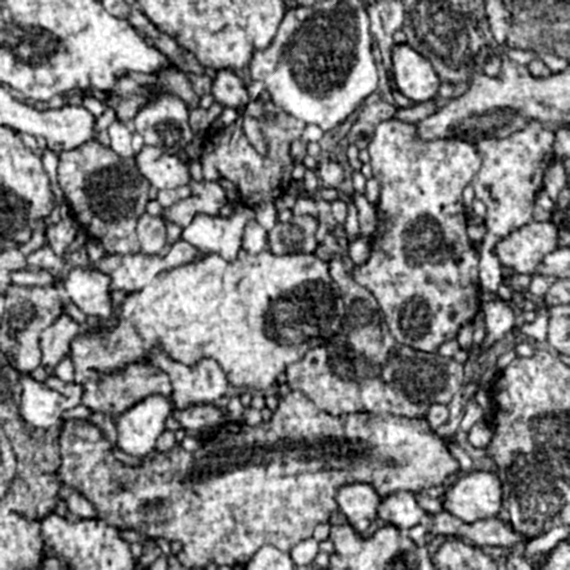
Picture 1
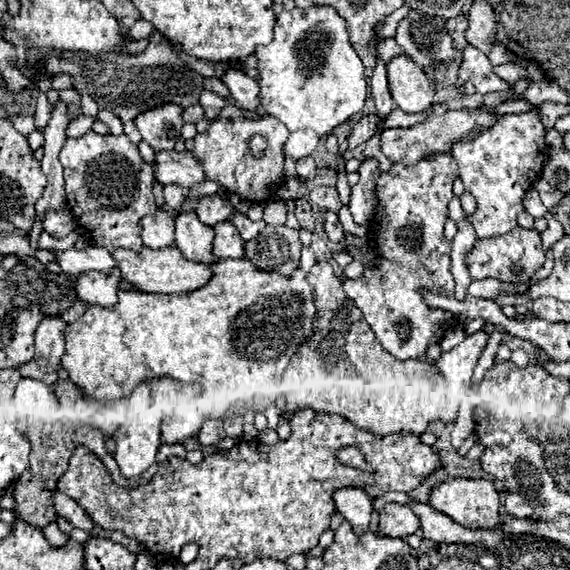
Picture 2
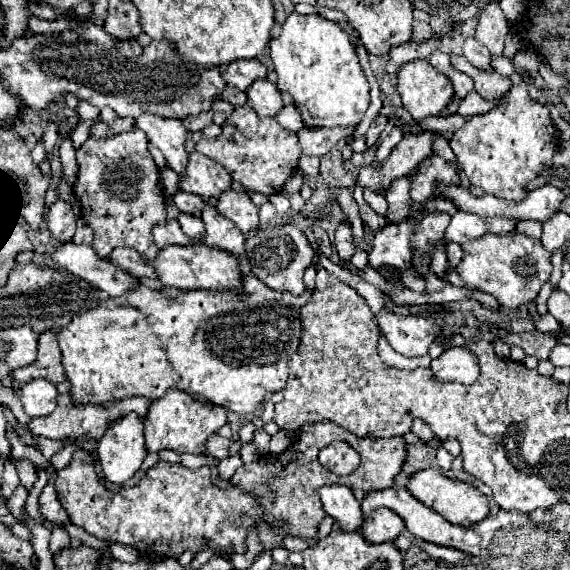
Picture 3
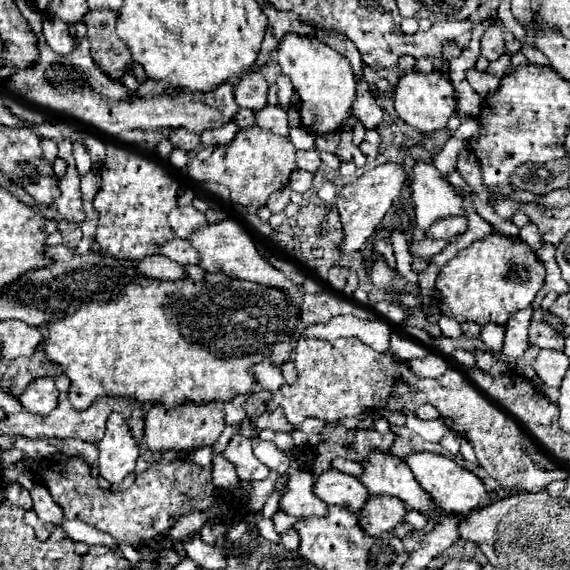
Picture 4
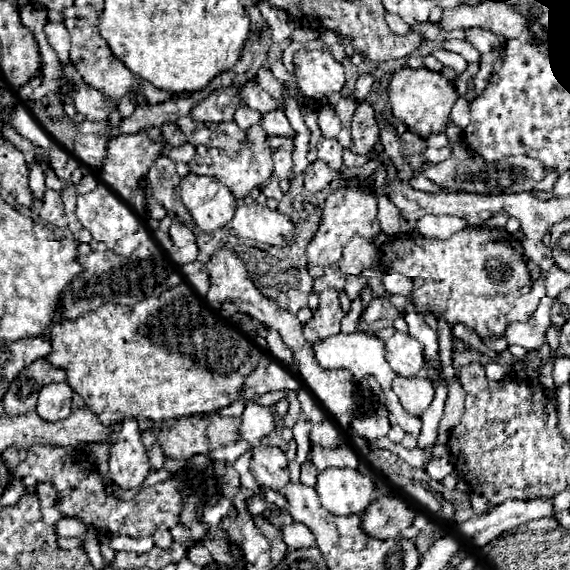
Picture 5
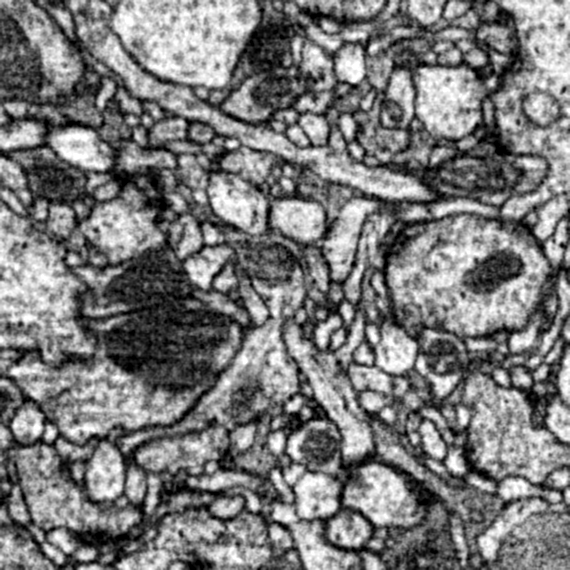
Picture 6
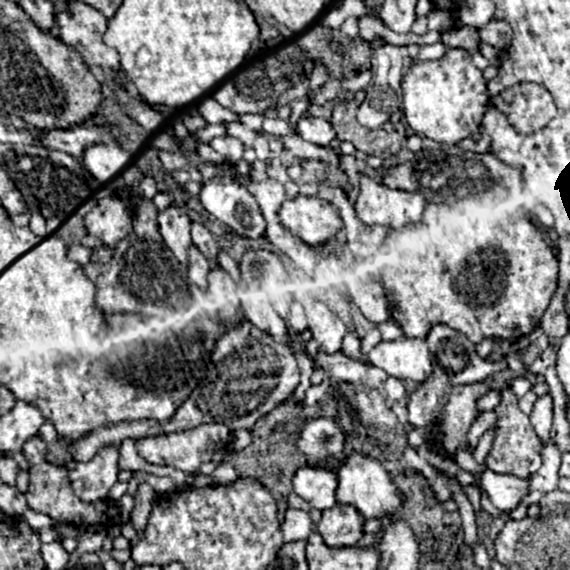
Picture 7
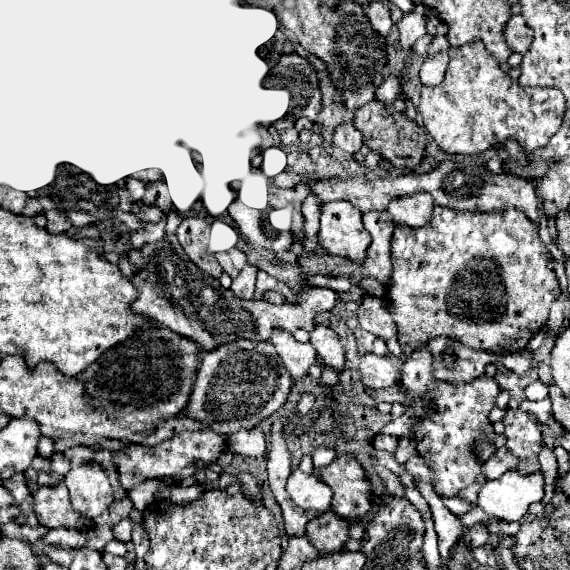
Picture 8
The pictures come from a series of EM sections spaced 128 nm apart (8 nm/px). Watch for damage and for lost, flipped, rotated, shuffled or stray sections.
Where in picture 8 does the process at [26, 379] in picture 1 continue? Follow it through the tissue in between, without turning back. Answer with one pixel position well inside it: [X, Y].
[13, 450]

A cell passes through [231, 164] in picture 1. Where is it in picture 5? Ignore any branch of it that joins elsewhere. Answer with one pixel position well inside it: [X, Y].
[248, 168]

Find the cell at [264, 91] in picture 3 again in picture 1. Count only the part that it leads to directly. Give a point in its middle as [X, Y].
[228, 89]

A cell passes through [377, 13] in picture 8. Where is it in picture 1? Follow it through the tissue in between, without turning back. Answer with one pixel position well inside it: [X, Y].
[319, 68]

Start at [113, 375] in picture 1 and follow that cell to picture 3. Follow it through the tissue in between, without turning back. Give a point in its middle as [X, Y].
[80, 422]

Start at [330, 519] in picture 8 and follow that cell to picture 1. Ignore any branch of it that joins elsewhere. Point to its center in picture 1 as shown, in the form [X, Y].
[402, 508]

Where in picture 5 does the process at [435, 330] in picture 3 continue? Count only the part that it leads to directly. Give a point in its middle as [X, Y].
[406, 356]

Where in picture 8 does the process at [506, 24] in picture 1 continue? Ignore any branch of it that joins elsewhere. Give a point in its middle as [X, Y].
[518, 36]

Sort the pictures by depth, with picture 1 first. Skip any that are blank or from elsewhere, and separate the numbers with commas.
1, 2, 3, 4, 5, 6, 7, 8

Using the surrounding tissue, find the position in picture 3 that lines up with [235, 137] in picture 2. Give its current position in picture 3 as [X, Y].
[243, 137]

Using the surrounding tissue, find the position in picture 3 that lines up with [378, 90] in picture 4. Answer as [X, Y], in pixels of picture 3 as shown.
[384, 80]

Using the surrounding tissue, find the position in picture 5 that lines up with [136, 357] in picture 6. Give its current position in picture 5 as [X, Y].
[158, 348]

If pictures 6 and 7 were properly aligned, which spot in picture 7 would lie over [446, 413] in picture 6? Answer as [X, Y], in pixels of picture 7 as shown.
[450, 408]

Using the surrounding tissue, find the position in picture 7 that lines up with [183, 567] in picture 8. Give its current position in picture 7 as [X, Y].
[184, 559]

